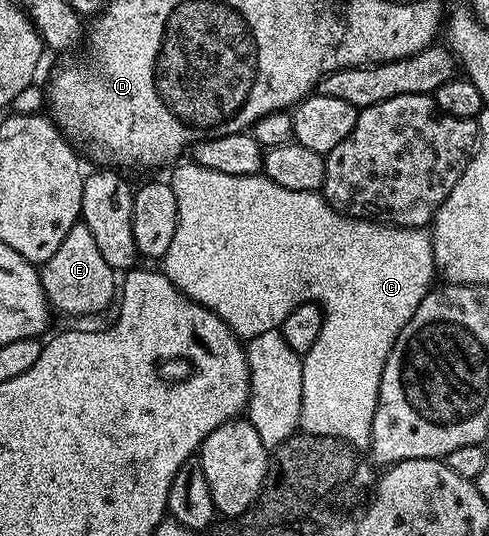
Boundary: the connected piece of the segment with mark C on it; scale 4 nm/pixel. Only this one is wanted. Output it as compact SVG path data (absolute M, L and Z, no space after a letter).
M184 161L171 168L170 182L174 189L174 197L178 197L178 225L174 229L174 241L170 241L170 249L166 249L162 260L162 270L178 290L186 297L202 305L211 314L222 317L238 337L243 336L244 323L260 323L256 325L283 325L286 317L298 309L303 303L319 303L324 311L322 333L318 333L318 341L304 356L302 365L302 413L299 430L305 435L321 435L344 439L357 449L367 448L372 441L374 425L374 409L378 405L378 389L382 381L382 369L386 369L386 357L390 357L390 349L394 349L394 341L398 341L398 333L414 317L414 309L422 305L422 301L434 286L438 272L434 261L431 230L423 227L393 227L391 223L377 223L370 219L355 219L335 211L324 200L323 194L298 189L282 189L274 181L270 181L262 173L255 175L231 175L218 173L218 169L206 169L191 161Z

